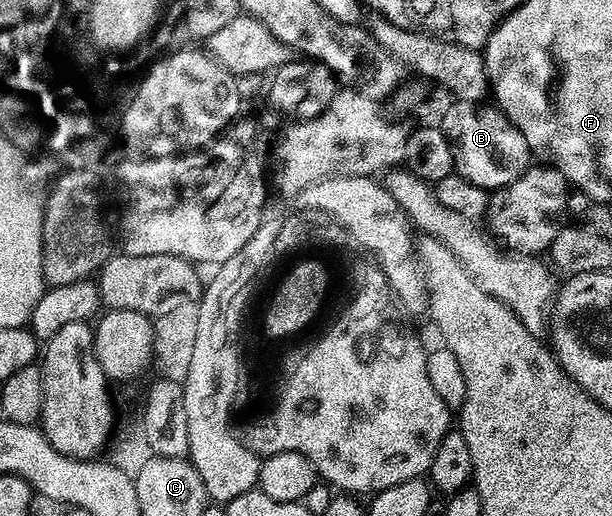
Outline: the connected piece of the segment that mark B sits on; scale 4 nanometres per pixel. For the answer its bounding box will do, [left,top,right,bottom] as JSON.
[438,101,533,192]

